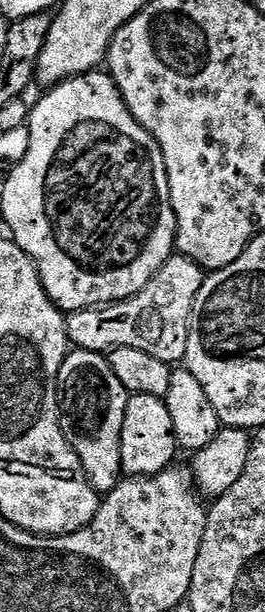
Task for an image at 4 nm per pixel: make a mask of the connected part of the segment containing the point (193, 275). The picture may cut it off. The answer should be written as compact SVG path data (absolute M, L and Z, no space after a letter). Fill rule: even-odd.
M175 253L160 272L136 296L107 306L93 306L66 314L66 336L71 347L91 350L97 354L109 352L118 346L140 348L156 360L178 364L186 357L190 317L196 296L202 287L204 271L191 258Z

